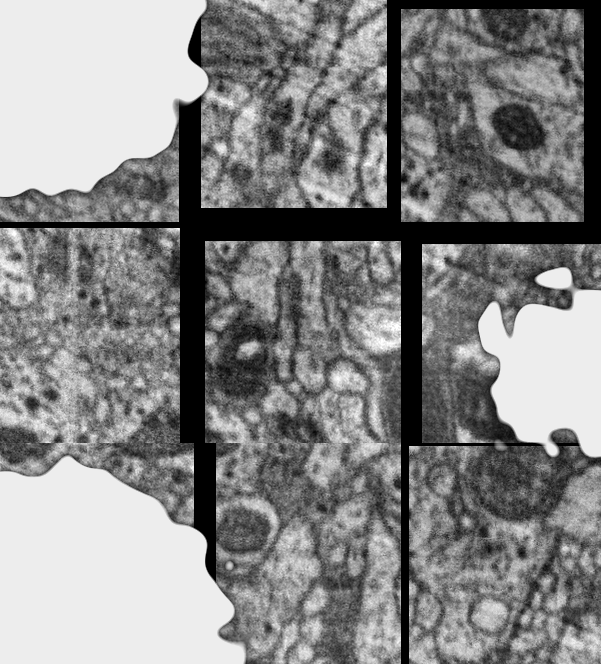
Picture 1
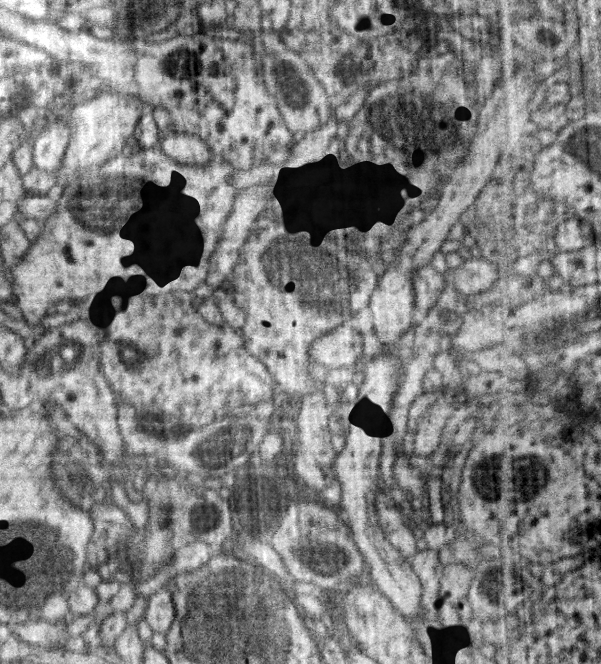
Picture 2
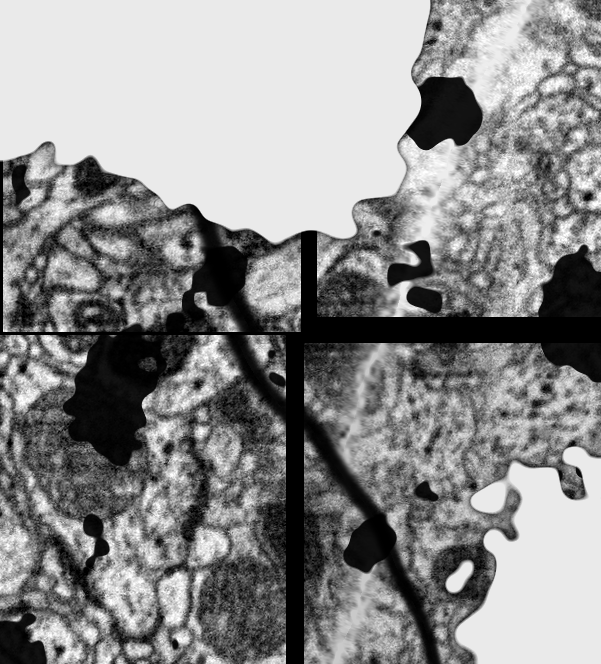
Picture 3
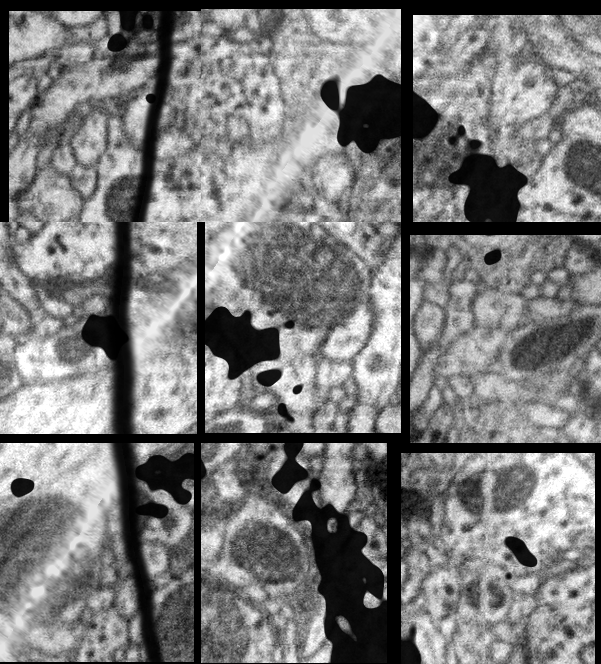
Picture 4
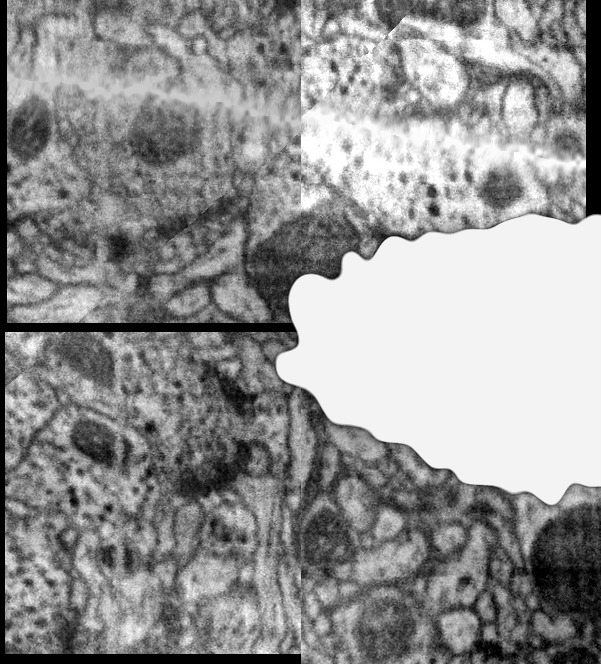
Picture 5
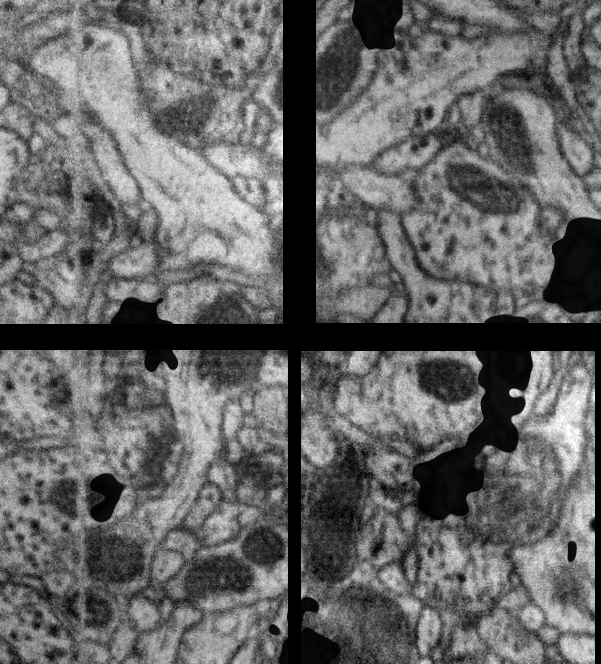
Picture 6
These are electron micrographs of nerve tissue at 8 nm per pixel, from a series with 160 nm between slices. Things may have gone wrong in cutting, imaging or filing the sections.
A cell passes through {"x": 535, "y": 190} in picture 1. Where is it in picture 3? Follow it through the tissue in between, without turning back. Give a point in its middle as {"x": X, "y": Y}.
{"x": 45, "y": 162}

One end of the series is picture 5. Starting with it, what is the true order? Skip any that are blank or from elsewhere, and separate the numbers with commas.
5, 4, 2, 6, 3, 1

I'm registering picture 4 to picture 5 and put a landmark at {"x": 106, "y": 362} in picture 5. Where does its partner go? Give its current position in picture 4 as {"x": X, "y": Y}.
{"x": 518, "y": 400}

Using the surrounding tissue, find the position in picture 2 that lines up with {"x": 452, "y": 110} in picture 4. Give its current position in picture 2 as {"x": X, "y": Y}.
{"x": 456, "y": 88}

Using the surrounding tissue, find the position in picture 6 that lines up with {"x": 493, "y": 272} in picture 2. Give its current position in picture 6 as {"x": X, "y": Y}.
{"x": 89, "y": 263}

